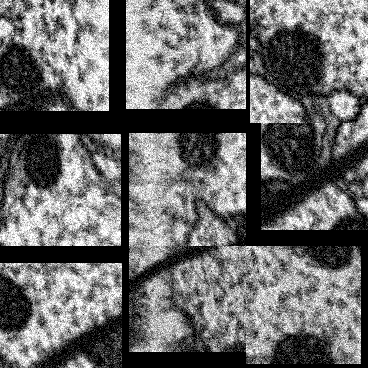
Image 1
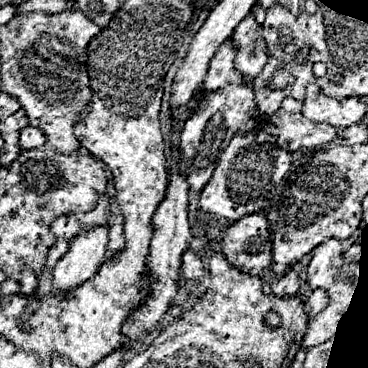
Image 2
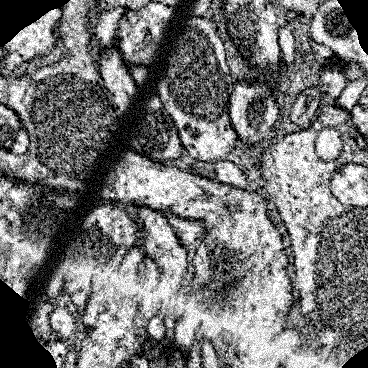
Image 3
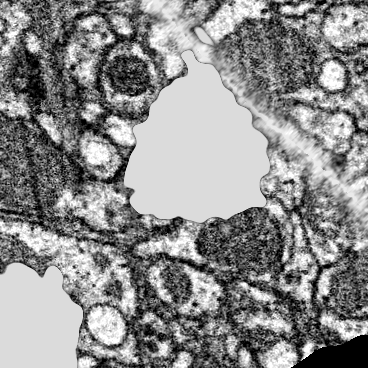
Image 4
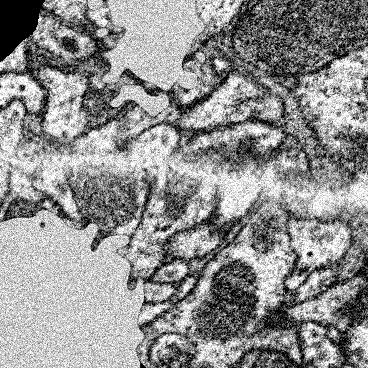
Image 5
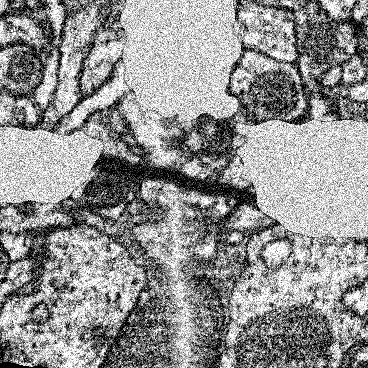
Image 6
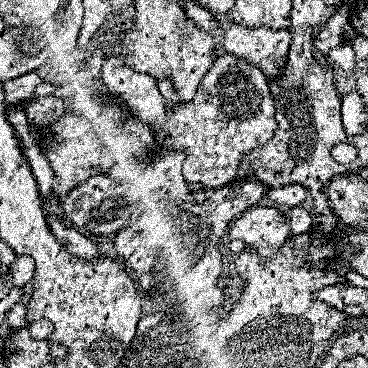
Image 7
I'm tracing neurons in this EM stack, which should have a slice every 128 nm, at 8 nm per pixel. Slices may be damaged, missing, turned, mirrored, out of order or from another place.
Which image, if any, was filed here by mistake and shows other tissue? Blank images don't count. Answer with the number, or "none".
1

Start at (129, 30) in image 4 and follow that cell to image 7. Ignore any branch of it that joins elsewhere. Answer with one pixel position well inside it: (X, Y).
(23, 270)

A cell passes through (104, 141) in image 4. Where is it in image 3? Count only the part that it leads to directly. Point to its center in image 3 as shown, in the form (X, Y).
(190, 231)

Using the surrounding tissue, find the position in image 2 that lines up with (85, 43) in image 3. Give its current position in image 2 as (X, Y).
(219, 3)

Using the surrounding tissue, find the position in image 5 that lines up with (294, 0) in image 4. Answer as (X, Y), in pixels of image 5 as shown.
(251, 363)

